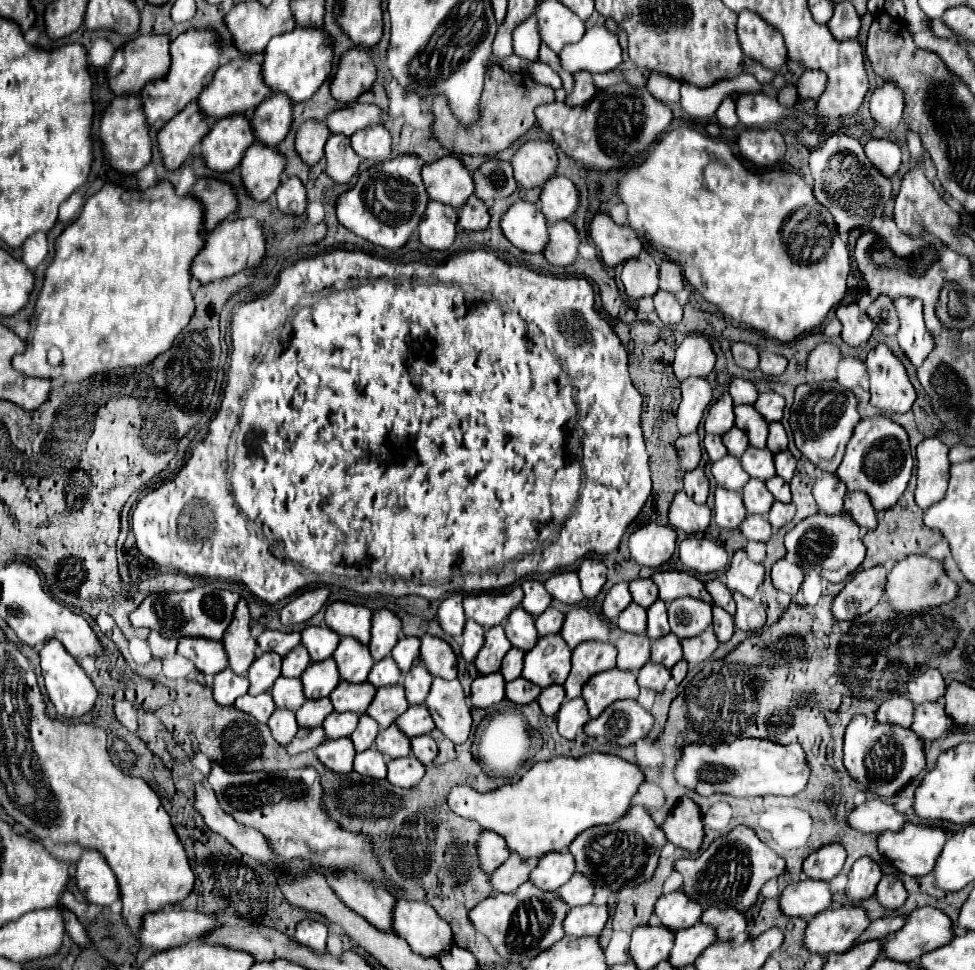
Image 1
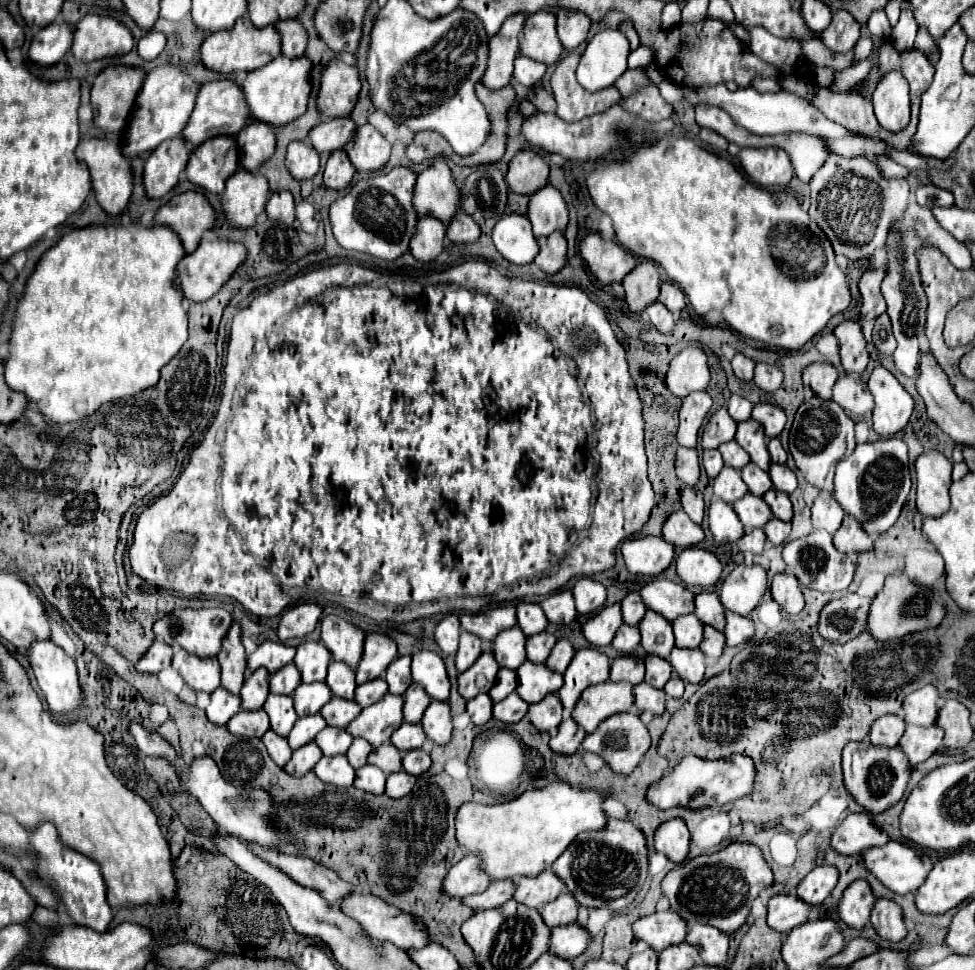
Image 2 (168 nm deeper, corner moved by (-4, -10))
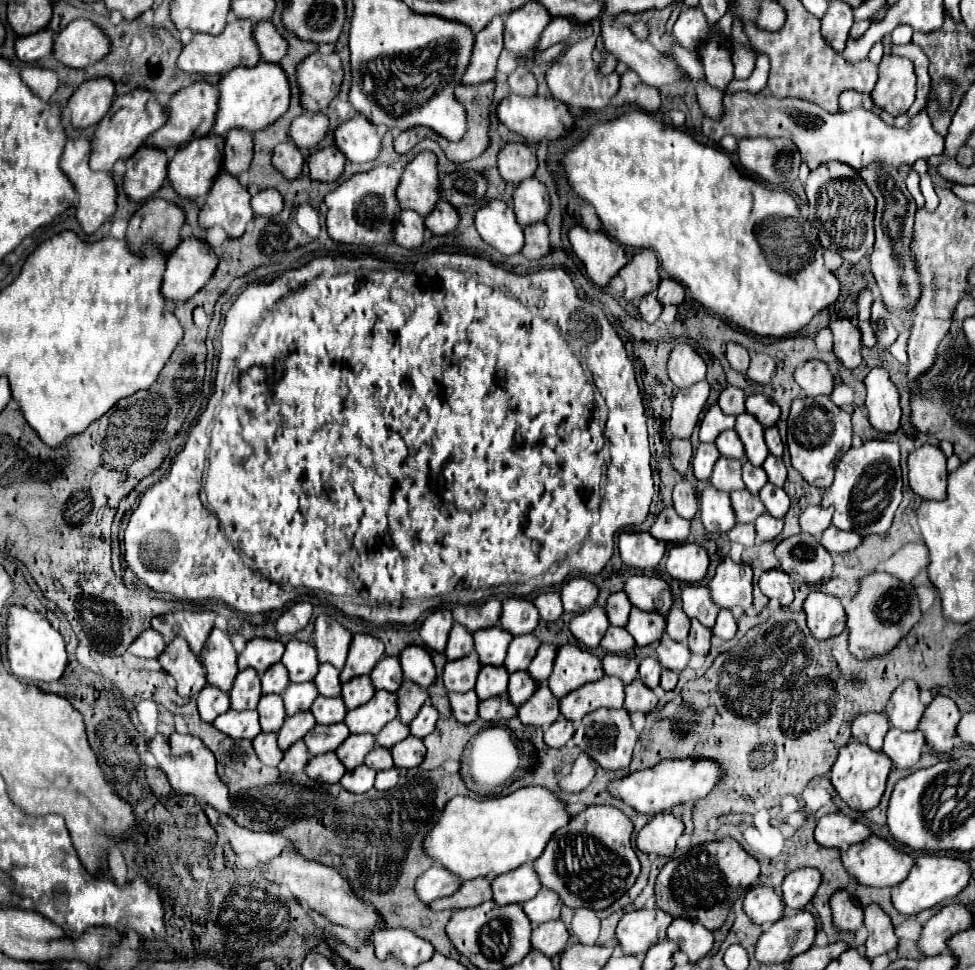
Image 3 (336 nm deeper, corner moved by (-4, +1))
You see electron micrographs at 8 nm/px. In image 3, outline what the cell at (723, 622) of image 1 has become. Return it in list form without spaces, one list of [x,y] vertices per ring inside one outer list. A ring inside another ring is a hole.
[[[691,621],[691,633],[689,633],[689,649],[695,655],[707,655],[711,647],[711,629],[701,625],[699,621]]]

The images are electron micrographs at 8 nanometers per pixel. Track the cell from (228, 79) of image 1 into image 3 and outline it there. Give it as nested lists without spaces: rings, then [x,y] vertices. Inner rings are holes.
[[[197,81],[195,85],[189,85],[189,87],[181,89],[167,103],[169,119],[167,119],[165,127],[155,135],[155,139],[159,139],[159,135],[163,135],[167,145],[177,147],[177,145],[183,145],[183,143],[191,141],[193,137],[203,137],[203,135],[211,133],[213,121],[217,117],[217,101],[219,101],[217,85],[211,85],[209,81]]]

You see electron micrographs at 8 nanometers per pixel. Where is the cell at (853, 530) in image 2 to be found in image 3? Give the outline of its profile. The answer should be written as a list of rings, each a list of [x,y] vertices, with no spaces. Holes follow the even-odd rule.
[[[827,527],[823,531],[821,537],[821,545],[825,545],[825,549],[829,549],[831,553],[847,553],[853,551],[855,547],[859,547],[863,541],[863,535],[857,531],[841,531],[837,527]]]

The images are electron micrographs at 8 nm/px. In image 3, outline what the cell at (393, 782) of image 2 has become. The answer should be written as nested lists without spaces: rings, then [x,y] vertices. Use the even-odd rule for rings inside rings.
[[[397,767],[387,769],[387,771],[379,771],[377,779],[375,779],[375,789],[387,791],[387,789],[395,787],[395,783],[399,781],[399,777],[401,777],[401,769],[397,769]]]

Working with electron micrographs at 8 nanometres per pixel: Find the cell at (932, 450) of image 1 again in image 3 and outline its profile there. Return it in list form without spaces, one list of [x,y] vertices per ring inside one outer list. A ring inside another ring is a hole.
[[[921,445],[907,457],[911,489],[929,501],[947,497],[947,457],[937,445]]]

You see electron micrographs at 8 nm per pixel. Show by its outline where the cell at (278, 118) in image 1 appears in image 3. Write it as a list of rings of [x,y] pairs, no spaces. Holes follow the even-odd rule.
[[[231,129],[225,137],[223,169],[239,177],[243,171],[249,169],[251,159],[253,159],[253,133],[245,129]]]

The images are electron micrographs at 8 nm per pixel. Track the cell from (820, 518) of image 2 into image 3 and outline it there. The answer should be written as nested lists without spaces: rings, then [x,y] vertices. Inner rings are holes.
[[[809,505],[803,513],[801,513],[801,531],[803,533],[811,533],[815,537],[819,537],[829,525],[831,525],[831,517],[833,517],[833,509],[825,509],[821,505]]]

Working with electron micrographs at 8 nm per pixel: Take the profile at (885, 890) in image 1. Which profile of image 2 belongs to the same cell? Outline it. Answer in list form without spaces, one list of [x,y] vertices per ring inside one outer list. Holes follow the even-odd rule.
[[[885,898],[875,902],[871,912],[871,926],[883,940],[889,942],[901,942],[907,936],[901,908],[895,902]]]

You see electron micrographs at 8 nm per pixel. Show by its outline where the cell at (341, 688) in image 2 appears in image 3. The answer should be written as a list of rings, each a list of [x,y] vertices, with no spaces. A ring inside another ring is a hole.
[[[323,663],[319,667],[319,673],[315,677],[315,685],[319,689],[319,695],[325,695],[325,697],[337,697],[341,695],[341,679],[339,679],[339,669],[335,669],[333,665],[327,665]]]

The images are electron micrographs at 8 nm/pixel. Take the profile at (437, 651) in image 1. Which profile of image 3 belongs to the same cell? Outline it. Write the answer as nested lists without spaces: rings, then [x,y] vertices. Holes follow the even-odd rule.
[[[409,645],[403,649],[399,659],[401,659],[401,667],[403,667],[403,673],[407,679],[415,681],[421,687],[429,687],[435,683],[437,671],[435,671],[433,659],[425,647]]]

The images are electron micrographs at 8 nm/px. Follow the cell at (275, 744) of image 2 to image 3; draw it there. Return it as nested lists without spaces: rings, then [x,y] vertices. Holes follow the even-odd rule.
[[[259,733],[253,739],[253,747],[255,747],[257,757],[265,765],[269,765],[269,767],[277,767],[279,765],[281,757],[283,757],[283,751],[277,745],[277,733]]]

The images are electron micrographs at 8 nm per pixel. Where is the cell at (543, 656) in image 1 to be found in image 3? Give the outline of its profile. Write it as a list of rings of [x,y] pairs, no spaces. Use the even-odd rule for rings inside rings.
[[[517,671],[517,673],[511,673],[511,679],[509,679],[509,699],[519,707],[523,705],[537,689],[537,681],[527,673],[527,671]]]

